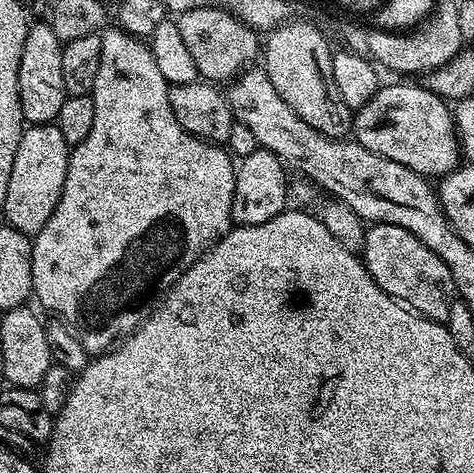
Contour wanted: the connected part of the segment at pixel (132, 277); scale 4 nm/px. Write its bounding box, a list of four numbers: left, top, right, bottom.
[32,29,237,357]

